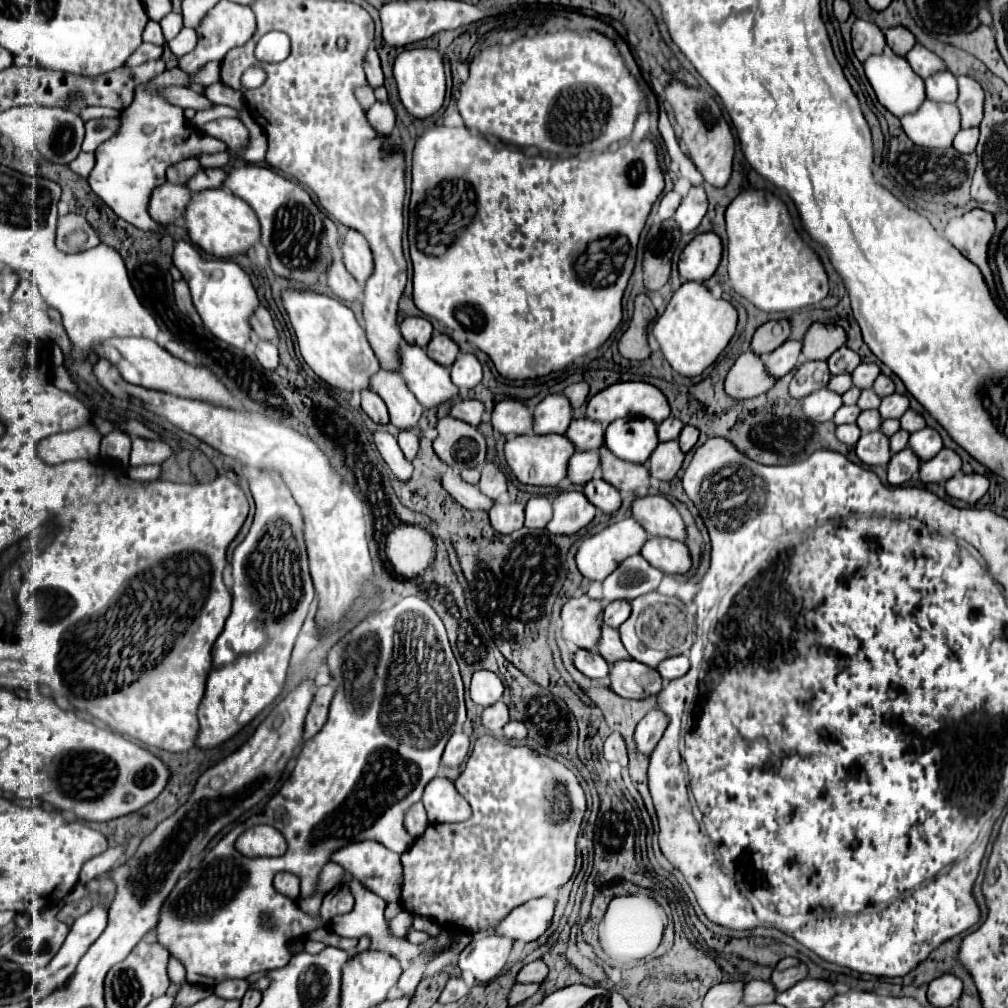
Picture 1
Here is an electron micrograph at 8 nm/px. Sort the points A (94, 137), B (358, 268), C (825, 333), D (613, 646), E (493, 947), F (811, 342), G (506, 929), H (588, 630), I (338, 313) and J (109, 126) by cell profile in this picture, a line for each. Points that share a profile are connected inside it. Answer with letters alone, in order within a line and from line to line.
A J
B
C F
D
E
G
H
I

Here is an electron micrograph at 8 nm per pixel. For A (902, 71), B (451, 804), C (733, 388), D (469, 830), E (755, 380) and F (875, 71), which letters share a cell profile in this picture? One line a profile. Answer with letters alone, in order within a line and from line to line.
A F
B
C E
D

